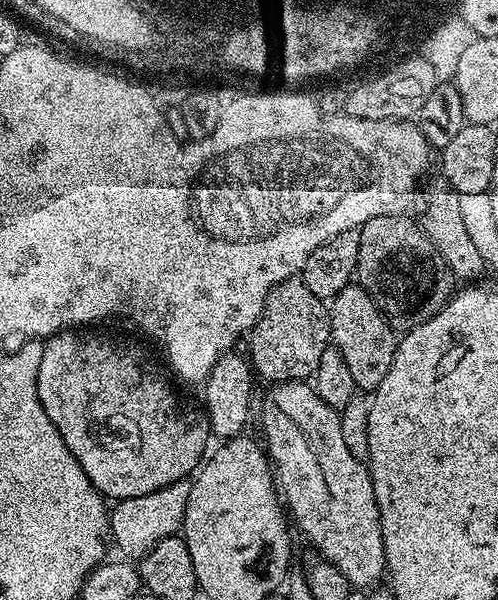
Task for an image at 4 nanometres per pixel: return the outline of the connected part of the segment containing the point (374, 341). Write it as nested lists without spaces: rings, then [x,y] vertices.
[[[358,283],[345,286],[336,297],[330,298],[329,316],[333,348],[339,352],[341,359],[345,359],[345,364],[353,374],[356,390],[374,391],[381,379],[389,375],[397,344],[396,330],[391,328],[389,322],[383,318],[383,312]]]

